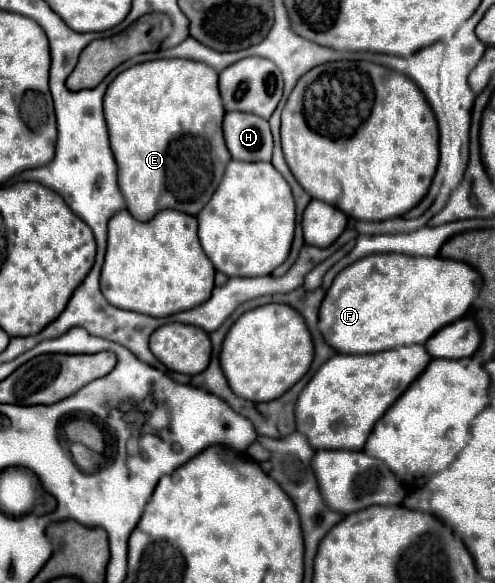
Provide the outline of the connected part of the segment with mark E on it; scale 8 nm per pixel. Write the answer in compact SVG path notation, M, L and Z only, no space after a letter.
M157 58L157 60L151 60L151 62L143 62L143 64L137 64L137 66L127 68L125 72L121 72L109 84L109 88L105 92L103 106L105 106L107 126L109 126L111 148L113 148L117 166L119 166L119 188L121 188L125 200L127 200L127 210L137 220L151 220L157 212L161 212L165 208L179 210L179 212L185 212L185 214L195 216L211 200L215 188L219 186L219 182L223 178L223 170L225 170L227 162L231 160L231 154L229 154L229 150L225 146L225 140L223 140L223 128L221 128L225 110L223 110L219 88L217 88L217 72L213 72L213 68L209 68L207 64L201 64L201 62L195 62L195 60L185 60L185 58Z

